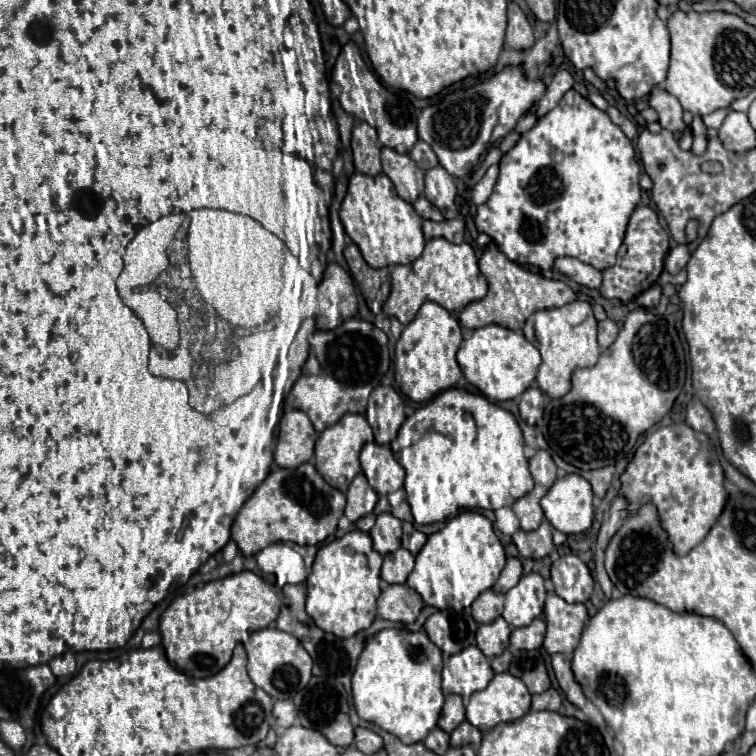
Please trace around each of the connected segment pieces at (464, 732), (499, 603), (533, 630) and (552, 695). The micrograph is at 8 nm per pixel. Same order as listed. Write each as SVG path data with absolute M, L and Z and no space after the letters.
M467 720L461 722L453 732L451 732L451 746L465 746L471 744L473 748L477 748L481 742L481 732L471 726Z
M493 588L485 590L475 598L475 602L471 604L471 610L479 624L489 624L503 612L503 594L495 592Z
M535 618L529 626L513 630L511 646L517 650L535 650L541 648L543 638L545 638L545 622L541 618Z
M549 688L543 694L533 696L533 710L553 710L553 712L557 712L559 708L561 708L561 696L555 688Z

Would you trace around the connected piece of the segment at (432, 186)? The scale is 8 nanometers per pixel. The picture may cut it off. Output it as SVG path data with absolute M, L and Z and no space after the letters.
M433 166L425 172L425 198L433 206L437 206L439 210L447 210L453 206L455 196L455 178L443 166Z

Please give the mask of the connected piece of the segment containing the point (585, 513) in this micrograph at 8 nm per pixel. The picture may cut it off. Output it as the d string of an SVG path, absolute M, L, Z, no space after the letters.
M567 474L555 480L541 498L545 518L563 534L581 534L593 524L591 484L579 474Z

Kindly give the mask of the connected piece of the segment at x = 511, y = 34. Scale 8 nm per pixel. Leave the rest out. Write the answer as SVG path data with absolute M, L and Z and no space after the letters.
M509 2L505 44L509 44L511 48L517 48L517 50L525 50L525 48L531 48L533 42L535 42L533 28L527 22L527 16L515 2Z

